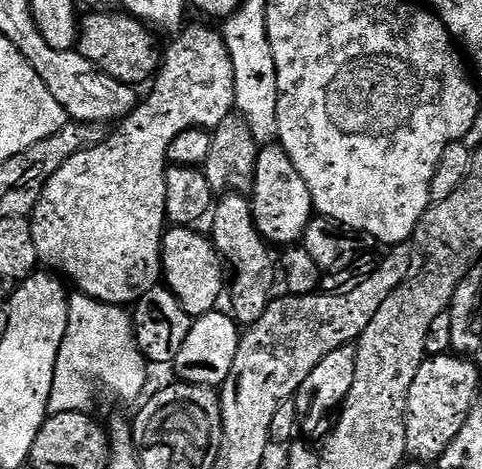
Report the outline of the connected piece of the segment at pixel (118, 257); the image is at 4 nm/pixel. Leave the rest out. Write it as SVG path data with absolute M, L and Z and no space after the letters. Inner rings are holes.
M188 26L176 38L180 39L168 51L166 48L165 54L161 59L161 66L153 80L155 88L152 89L147 103L140 102L135 110L118 124L119 129L112 136L110 134L107 138L104 138L103 142L87 147L83 151L78 151L73 157L69 157L69 161L65 161L65 165L61 165L61 169L57 169L57 173L45 185L45 189L39 198L39 204L35 207L29 219L32 227L33 242L39 254L39 263L43 267L44 265L47 266L44 268L58 273L64 280L70 281L72 279L77 285L75 287L80 292L99 302L134 305L138 303L141 297L145 297L145 293L149 293L149 289L160 286L163 273L163 232L169 223L166 215L166 201L164 199L164 172L169 166L167 150L173 145L173 141L177 141L177 137L181 137L181 133L196 129L221 127L228 119L232 118L233 112L236 110L233 57L225 45L222 34L216 28L214 31L211 27L190 27Z

